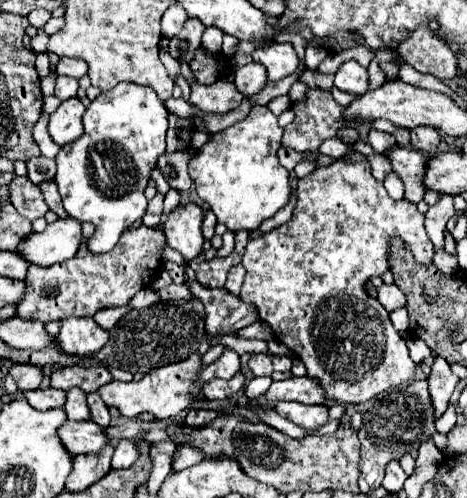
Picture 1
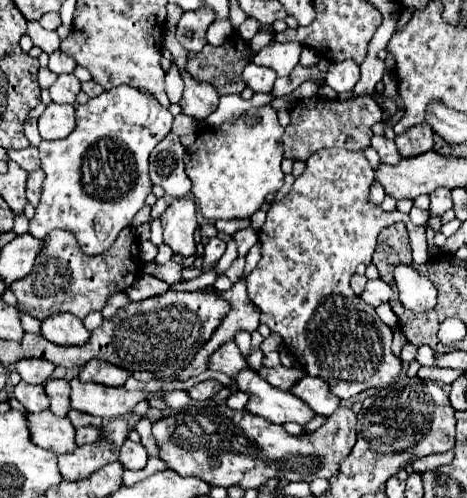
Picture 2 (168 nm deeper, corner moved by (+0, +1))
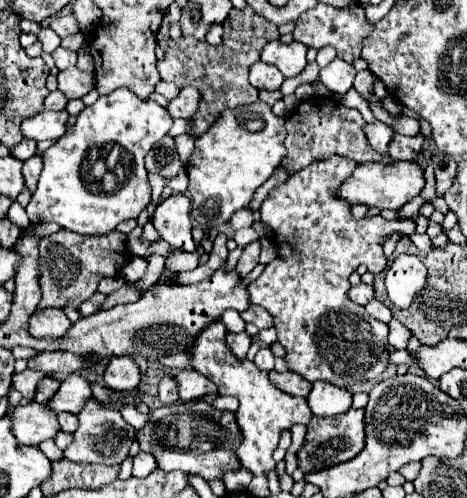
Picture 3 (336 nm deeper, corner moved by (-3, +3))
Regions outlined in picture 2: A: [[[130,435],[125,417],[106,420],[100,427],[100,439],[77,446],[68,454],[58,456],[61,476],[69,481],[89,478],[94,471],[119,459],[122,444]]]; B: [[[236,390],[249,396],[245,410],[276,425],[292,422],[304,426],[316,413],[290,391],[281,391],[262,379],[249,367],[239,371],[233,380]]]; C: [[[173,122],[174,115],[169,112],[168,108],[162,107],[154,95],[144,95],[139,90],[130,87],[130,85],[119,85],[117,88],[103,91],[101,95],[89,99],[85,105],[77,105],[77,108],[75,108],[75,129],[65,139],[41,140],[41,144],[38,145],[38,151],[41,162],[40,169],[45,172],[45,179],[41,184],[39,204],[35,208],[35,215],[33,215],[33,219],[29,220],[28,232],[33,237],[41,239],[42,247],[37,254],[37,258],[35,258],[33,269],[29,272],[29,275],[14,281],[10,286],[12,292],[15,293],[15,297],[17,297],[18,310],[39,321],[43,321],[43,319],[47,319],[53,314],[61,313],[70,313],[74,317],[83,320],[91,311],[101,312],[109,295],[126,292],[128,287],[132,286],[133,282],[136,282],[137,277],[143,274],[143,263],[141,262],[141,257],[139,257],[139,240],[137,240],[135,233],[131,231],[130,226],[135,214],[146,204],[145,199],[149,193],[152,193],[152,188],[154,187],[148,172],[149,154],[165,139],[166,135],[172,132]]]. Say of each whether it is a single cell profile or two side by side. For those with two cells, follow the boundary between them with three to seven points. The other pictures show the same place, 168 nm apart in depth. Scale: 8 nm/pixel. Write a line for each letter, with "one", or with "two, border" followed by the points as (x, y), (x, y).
A: one
B: one
C: two, border (129, 227), (126, 226), (98, 254), (86, 254), (68, 230), (50, 230), (42, 239)

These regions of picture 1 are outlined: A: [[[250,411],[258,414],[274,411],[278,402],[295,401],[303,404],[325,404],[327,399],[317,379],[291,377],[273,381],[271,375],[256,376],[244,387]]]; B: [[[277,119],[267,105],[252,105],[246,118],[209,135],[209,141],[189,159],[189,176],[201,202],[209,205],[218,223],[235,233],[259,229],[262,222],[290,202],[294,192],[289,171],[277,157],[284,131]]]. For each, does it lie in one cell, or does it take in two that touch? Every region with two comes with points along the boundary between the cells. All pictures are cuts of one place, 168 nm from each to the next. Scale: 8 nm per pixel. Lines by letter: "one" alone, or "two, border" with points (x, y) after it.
A: two, border (273, 381), (261, 395), (248, 399)
B: one

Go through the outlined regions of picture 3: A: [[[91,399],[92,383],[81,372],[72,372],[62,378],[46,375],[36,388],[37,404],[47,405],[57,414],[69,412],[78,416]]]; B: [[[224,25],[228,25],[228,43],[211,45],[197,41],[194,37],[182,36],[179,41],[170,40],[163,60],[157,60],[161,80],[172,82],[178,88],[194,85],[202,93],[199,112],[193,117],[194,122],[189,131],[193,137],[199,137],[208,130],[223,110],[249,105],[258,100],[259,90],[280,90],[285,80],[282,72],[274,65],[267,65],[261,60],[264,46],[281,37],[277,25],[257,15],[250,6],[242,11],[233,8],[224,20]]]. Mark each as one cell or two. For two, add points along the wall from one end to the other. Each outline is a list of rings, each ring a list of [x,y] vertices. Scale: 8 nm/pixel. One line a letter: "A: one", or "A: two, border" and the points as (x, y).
A: two, border (62, 378), (55, 394), (47, 404)
B: two, border (261, 60), (258, 60), (248, 70), (249, 82), (258, 90)

